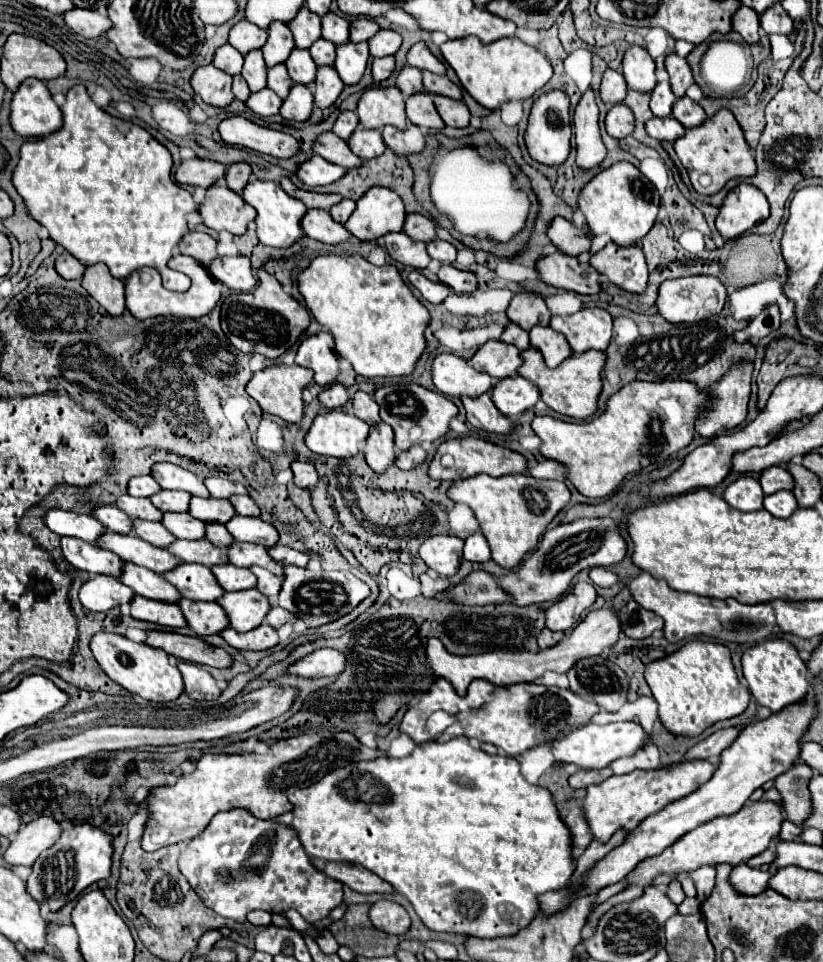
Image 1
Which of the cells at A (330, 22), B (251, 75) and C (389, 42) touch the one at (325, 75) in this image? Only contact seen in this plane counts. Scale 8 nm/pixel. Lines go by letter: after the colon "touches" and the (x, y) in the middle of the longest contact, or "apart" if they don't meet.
A: apart
B: apart
C: apart

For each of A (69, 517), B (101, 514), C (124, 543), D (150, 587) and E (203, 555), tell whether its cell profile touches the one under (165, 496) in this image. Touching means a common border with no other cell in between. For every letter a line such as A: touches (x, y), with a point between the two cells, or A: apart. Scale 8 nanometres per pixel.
A: apart
B: apart
C: apart
D: apart
E: apart

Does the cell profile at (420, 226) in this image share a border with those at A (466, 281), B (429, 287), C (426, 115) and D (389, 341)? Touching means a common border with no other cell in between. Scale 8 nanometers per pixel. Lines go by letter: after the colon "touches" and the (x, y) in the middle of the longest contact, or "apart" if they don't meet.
A: apart
B: apart
C: apart
D: apart

